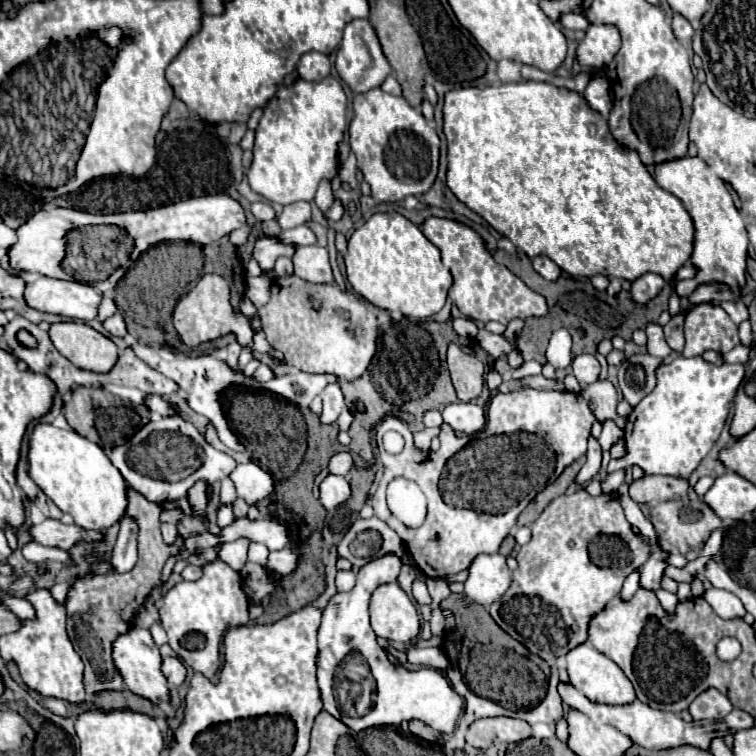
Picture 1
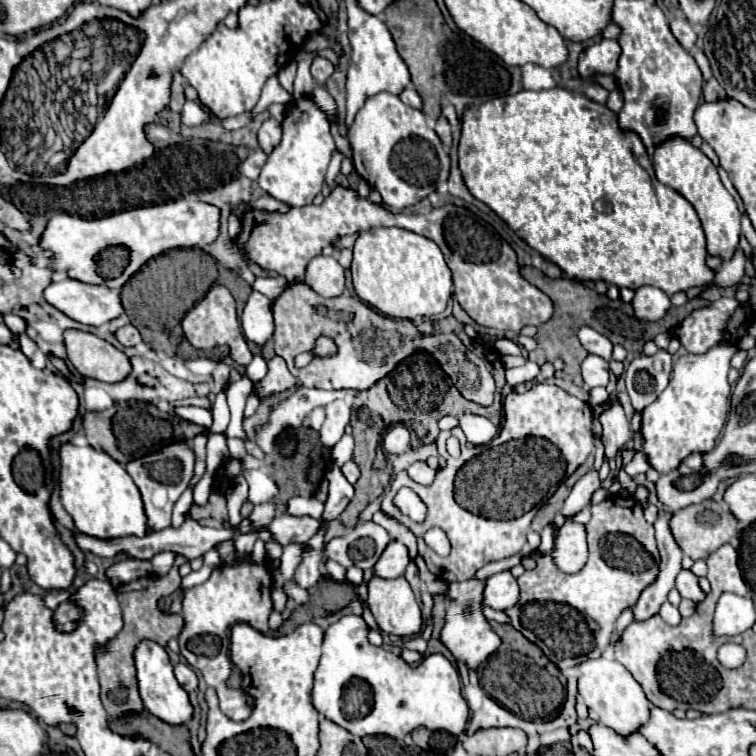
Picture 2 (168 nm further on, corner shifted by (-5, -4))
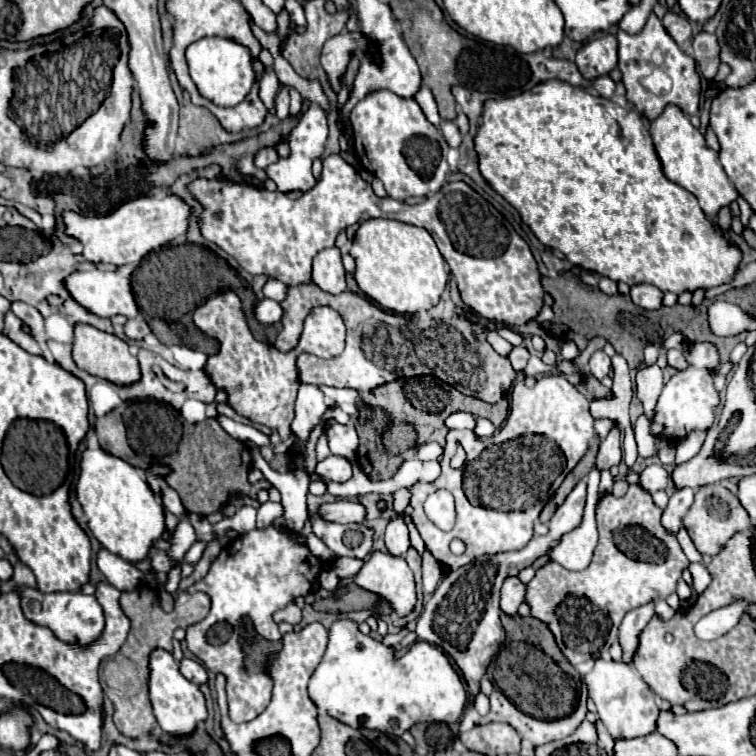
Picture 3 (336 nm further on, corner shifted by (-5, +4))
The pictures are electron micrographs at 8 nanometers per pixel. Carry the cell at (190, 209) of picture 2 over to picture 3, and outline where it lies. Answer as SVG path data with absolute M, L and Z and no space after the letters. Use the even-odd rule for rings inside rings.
M162 188L158 196L130 200L108 216L82 216L66 210L62 212L62 222L64 234L82 244L82 260L122 268L128 264L138 264L148 252L184 236L188 232L190 216L192 208L180 196L169 194L168 188Z

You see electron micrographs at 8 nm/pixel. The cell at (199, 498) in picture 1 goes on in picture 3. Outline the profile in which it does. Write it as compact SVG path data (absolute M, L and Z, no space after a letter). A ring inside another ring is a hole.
M334 500L328 504L322 504L318 510L318 516L326 522L338 522L338 524L350 524L350 522L362 522L364 520L364 506L352 500Z

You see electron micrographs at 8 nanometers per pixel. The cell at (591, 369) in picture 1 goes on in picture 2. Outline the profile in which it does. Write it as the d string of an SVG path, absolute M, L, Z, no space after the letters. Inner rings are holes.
M588 354L588 358L582 362L582 378L586 382L588 388L596 388L596 386L606 386L608 384L608 362L600 356Z

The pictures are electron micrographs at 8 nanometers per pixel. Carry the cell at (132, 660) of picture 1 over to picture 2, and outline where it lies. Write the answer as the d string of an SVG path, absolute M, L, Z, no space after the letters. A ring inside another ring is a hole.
M144 640L136 648L136 670L138 670L138 686L140 686L140 696L144 700L144 706L150 714L160 718L166 724L184 724L192 720L192 704L188 700L188 692L178 684L172 672L172 662L168 658L168 652L150 640Z

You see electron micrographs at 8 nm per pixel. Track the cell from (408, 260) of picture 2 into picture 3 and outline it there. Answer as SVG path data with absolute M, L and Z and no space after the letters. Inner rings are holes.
M366 220L356 230L350 254L356 260L354 278L360 290L378 306L396 314L430 310L438 304L448 282L444 258L426 228L398 220Z

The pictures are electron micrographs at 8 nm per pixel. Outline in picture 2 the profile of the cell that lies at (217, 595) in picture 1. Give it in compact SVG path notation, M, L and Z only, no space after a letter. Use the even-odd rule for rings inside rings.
M274 540L266 542L266 562L258 564L252 558L244 558L232 566L220 564L214 568L212 576L184 594L182 602L182 616L184 616L184 630L178 636L180 652L188 660L188 664L202 672L208 686L218 692L220 710L232 718L234 722L242 722L254 710L254 698L244 696L242 690L232 690L226 686L226 680L232 672L230 662L230 628L236 622L246 622L256 626L258 632L268 634L268 616L272 612L272 568L270 562L282 556L282 546Z

